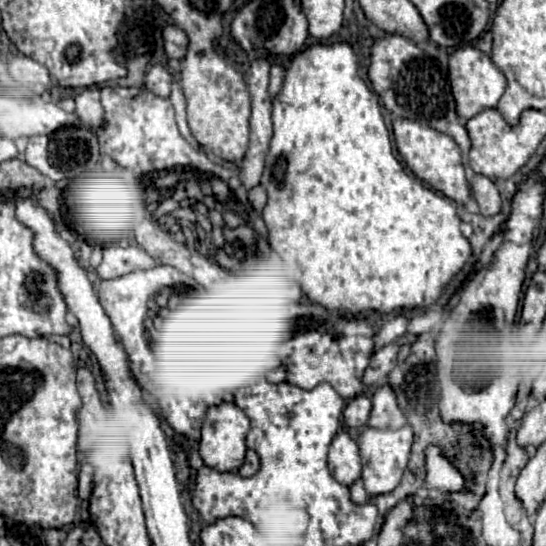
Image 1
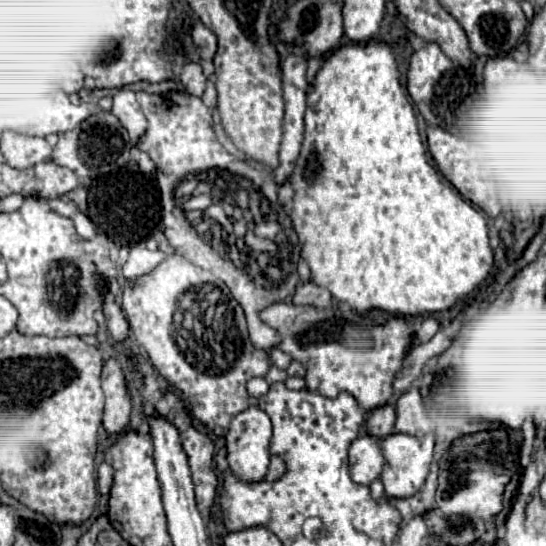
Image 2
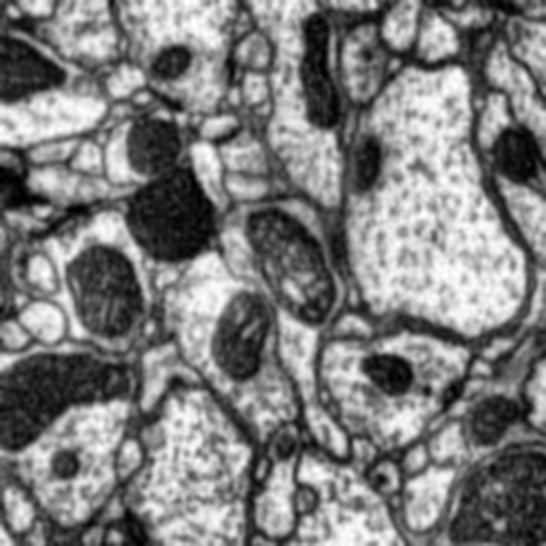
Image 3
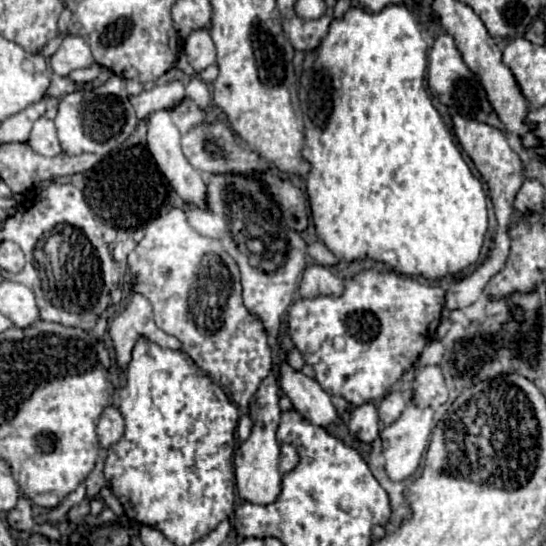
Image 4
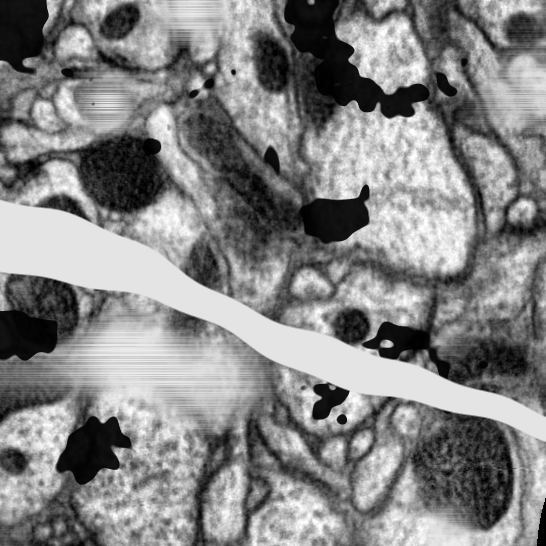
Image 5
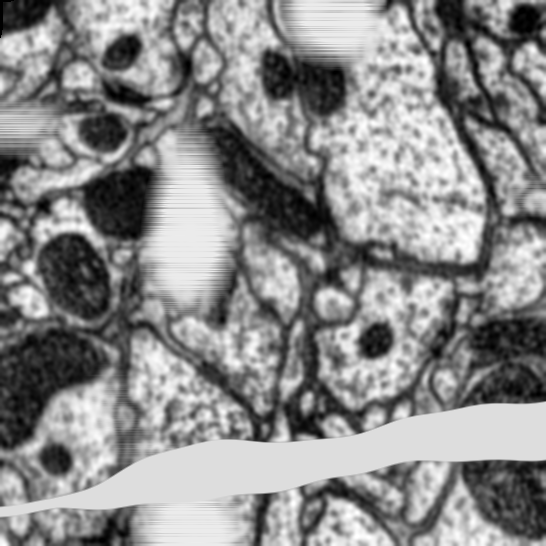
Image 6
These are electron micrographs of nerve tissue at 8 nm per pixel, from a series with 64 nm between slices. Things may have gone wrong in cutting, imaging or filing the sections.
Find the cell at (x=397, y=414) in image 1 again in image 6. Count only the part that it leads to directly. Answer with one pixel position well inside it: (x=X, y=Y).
(x=445, y=383)

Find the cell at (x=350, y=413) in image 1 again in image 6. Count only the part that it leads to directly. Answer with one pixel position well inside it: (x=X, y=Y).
(x=402, y=411)

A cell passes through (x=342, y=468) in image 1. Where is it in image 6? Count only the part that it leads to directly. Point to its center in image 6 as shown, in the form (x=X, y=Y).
(x=375, y=418)

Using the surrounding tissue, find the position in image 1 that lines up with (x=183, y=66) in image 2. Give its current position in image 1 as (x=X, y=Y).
(x=149, y=65)

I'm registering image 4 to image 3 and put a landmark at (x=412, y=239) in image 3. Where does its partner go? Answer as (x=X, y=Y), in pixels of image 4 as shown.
(x=370, y=189)

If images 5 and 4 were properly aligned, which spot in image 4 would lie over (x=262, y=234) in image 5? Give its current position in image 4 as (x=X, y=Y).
(x=271, y=236)

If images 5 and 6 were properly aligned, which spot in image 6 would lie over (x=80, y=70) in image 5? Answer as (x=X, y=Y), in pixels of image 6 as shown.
(x=84, y=103)

